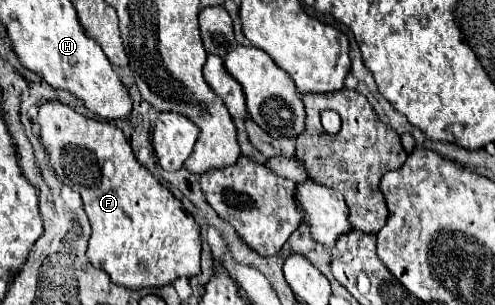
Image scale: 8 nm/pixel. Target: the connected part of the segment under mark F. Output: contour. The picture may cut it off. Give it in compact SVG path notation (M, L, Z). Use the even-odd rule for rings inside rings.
M45 101L33 121L41 125L41 139L49 149L57 177L83 199L93 229L87 249L93 267L107 271L113 283L129 289L163 287L177 277L195 277L201 273L197 221L187 215L183 203L137 161L117 125L83 117L59 101ZM107 159L113 165L111 177L103 175L103 163Z

